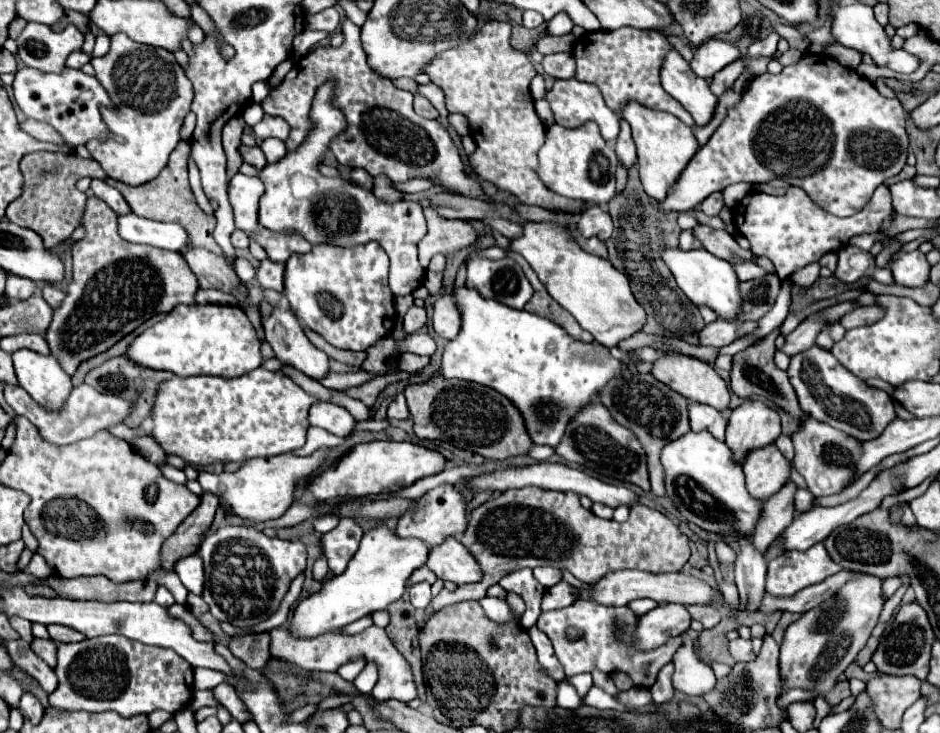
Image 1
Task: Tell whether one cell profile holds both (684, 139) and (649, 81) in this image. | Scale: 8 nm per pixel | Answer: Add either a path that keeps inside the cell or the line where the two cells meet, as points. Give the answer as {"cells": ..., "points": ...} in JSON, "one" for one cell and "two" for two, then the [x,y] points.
{"cells":"two","points":[[620,114],[625,103],[633,100],[637,101],[637,103],[642,103],[649,109],[670,113],[678,117],[685,125],[694,128]]}

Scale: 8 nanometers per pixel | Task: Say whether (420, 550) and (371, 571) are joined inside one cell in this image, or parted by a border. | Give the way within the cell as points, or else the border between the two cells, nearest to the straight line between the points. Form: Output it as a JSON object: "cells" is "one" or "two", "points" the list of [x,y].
{"cells":"one","points":[[396,566]]}

